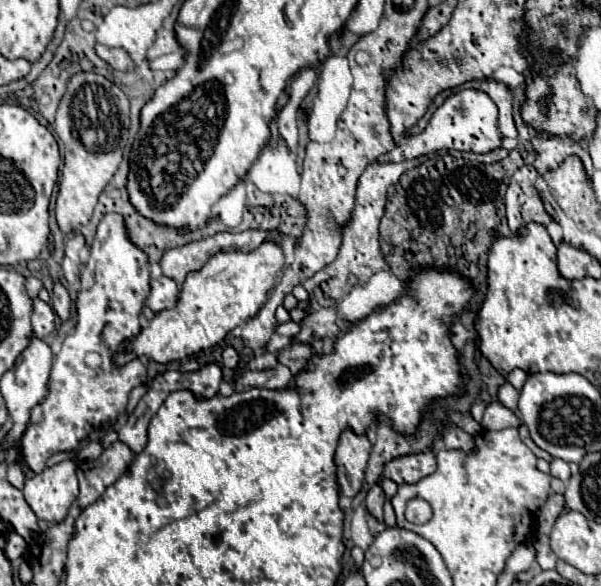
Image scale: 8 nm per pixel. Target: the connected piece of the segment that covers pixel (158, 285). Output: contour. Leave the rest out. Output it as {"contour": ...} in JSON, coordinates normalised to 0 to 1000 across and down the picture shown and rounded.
{"contour":[[[266,471],[260,478],[250,478],[250,488],[253,488],[253,498],[243,512],[243,522],[253,529],[253,532],[270,532],[276,526],[290,526],[293,515],[296,515],[296,485],[286,478],[286,474],[276,474],[276,471]]]}

